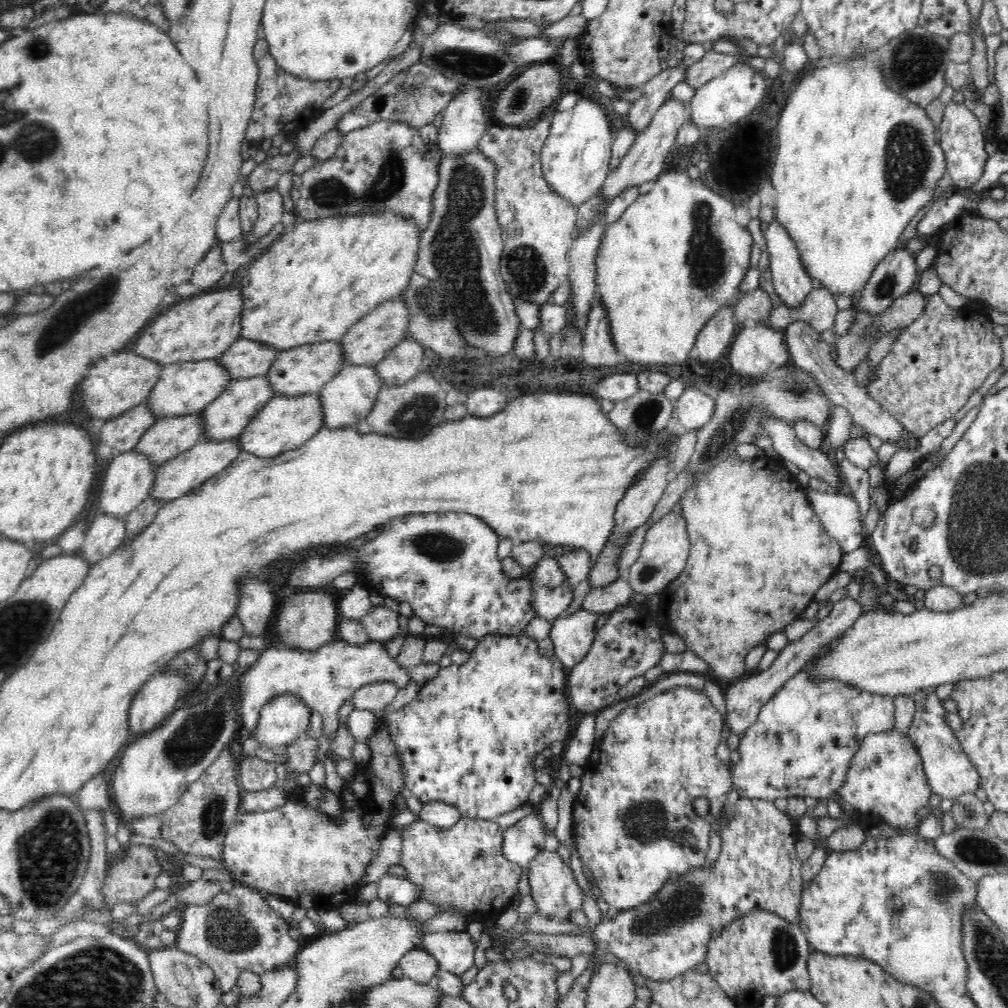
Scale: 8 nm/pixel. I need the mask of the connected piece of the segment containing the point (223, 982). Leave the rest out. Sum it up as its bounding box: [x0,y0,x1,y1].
[177,883,300,993]

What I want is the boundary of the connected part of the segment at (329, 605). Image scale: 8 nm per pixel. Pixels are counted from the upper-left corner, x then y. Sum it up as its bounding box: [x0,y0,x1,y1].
[276,589,340,651]

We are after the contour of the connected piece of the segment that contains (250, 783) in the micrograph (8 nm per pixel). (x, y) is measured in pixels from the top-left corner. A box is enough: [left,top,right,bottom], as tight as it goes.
[237,757,276,792]

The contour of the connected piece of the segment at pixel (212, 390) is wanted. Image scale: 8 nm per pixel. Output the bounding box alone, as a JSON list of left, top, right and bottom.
[145,359,230,419]

